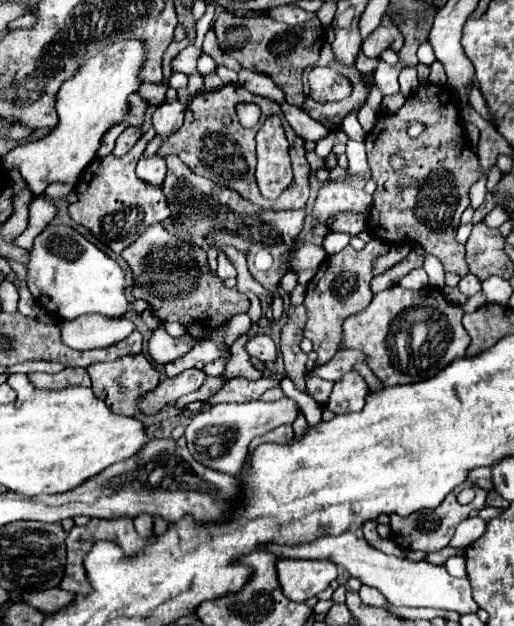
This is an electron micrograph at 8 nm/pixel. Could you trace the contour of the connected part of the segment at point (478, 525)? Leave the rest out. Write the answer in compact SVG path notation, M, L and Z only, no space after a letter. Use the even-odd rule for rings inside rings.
M478 516L466 518L462 524L458 524L456 534L454 534L454 538L450 540L448 546L452 546L452 548L466 548L474 540L478 540L484 534L484 530L486 530L486 522L482 518L478 518Z

